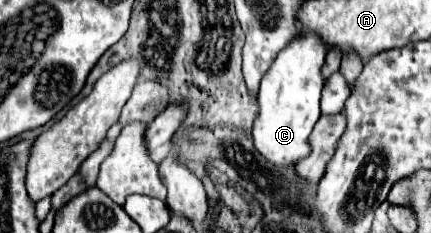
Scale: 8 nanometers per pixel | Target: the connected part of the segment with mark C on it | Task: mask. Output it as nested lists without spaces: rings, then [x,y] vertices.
[[[305,34],[305,38],[293,40],[277,54],[273,66],[261,80],[261,90],[257,96],[259,112],[253,122],[253,144],[259,154],[263,154],[265,160],[275,166],[291,168],[311,154],[309,136],[321,116],[319,98],[323,78],[319,70],[325,54],[327,48],[323,42],[315,34]]]

